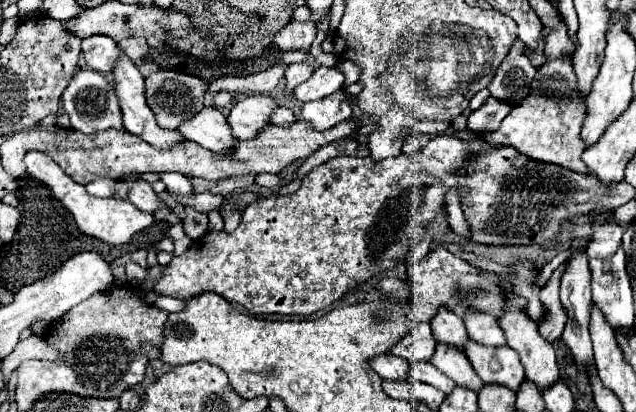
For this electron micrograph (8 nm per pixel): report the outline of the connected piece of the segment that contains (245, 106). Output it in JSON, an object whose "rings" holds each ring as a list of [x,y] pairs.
{"rings":[[[249,95],[233,105],[227,123],[231,125],[235,137],[251,139],[269,121],[269,115],[275,109],[277,103],[269,95]]]}

